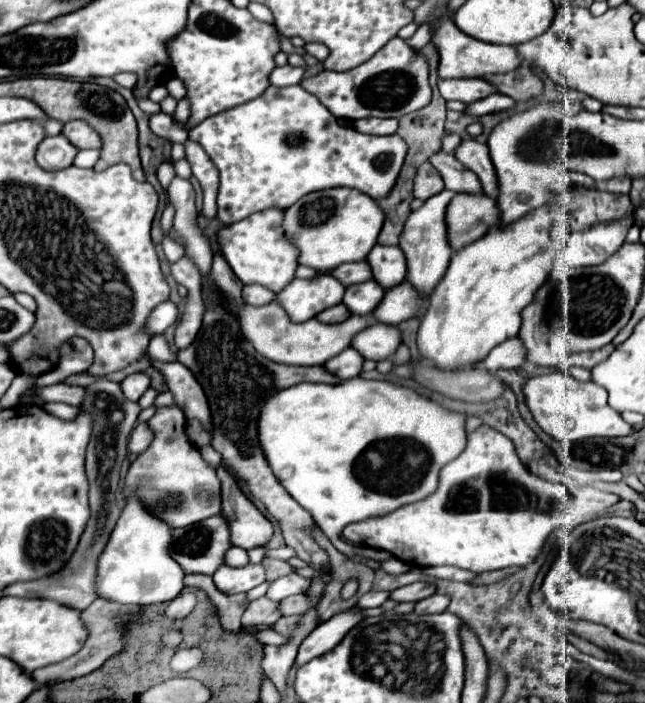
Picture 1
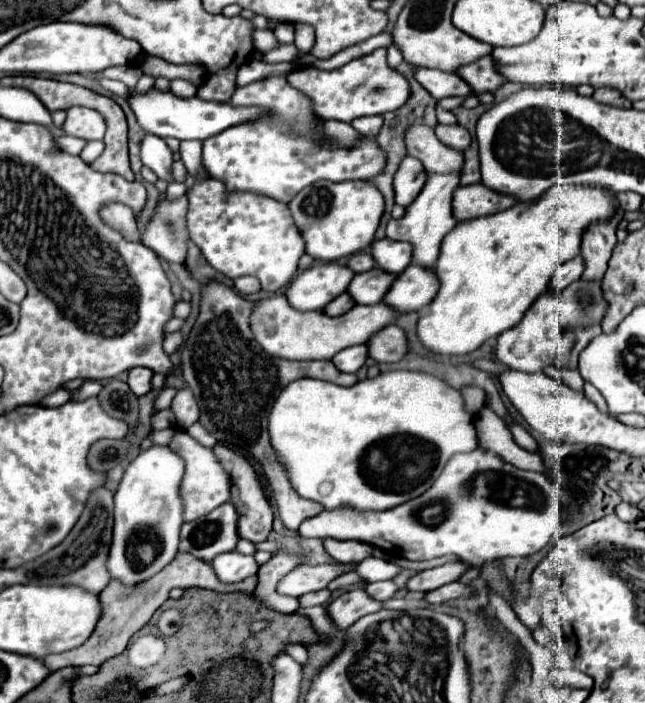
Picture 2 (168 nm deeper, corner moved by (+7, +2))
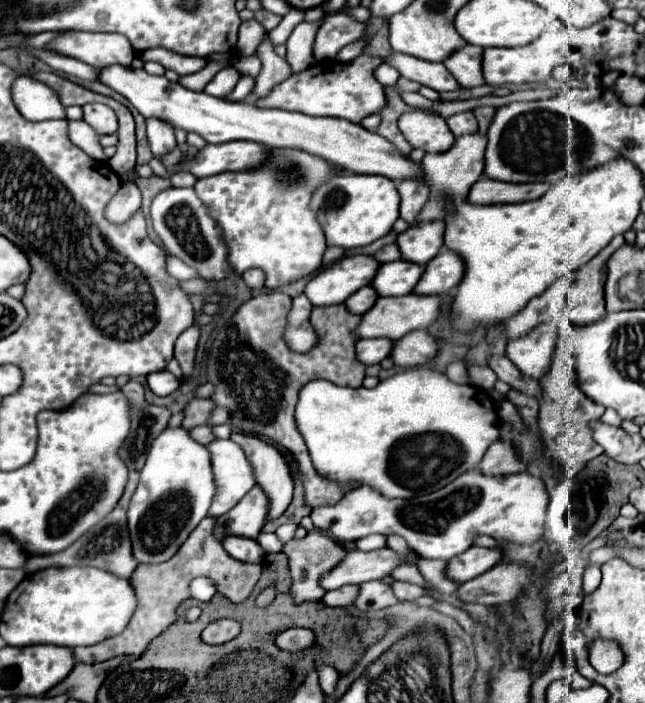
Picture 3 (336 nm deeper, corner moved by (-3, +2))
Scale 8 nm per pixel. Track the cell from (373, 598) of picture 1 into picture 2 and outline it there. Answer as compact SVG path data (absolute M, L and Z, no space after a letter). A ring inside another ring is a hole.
M378 581L378 583L368 583L366 593L376 599L376 601L386 601L390 599L394 593L398 591L398 587L394 585L394 581Z

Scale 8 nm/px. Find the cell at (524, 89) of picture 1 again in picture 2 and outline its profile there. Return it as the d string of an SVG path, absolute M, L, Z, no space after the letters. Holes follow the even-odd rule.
M482 57L480 61L474 61L474 65L460 67L458 73L464 77L464 81L468 81L468 85L472 85L472 91L476 93L494 93L498 87L508 83L508 79L498 73L492 57Z

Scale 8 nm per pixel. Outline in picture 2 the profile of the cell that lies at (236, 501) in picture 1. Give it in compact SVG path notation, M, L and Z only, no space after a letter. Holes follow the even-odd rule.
M216 445L214 447L214 455L220 461L220 465L224 467L224 471L230 475L230 483L232 483L232 491L230 491L230 503L236 505L238 511L238 537L240 539L248 539L252 543L260 543L266 541L272 529L272 521L274 521L274 511L262 491L262 485L258 481L256 471L252 469L252 465L248 463L246 457L230 451L224 445Z

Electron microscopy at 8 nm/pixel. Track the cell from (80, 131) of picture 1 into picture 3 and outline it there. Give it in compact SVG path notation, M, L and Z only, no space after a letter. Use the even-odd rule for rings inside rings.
M90 103L84 105L84 121L98 133L98 135L112 135L118 129L116 113L102 105L102 103Z

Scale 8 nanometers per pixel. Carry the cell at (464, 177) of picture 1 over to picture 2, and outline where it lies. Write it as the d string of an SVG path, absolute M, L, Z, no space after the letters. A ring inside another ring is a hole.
M412 125L406 131L406 149L410 157L418 157L422 161L428 173L462 173L464 155L442 145L436 139L434 129L428 129L424 125Z

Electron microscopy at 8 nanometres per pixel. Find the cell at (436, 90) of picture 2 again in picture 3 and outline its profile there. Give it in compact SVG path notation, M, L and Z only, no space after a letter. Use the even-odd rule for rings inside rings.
M396 51L382 57L382 61L392 65L394 69L398 69L402 77L406 77L410 81L416 81L420 85L426 85L426 87L430 87L438 93L456 91L460 87L458 81L454 81L454 77L450 77L450 73L446 71L446 67L442 63L422 61L418 57L402 55L402 53L396 53Z

